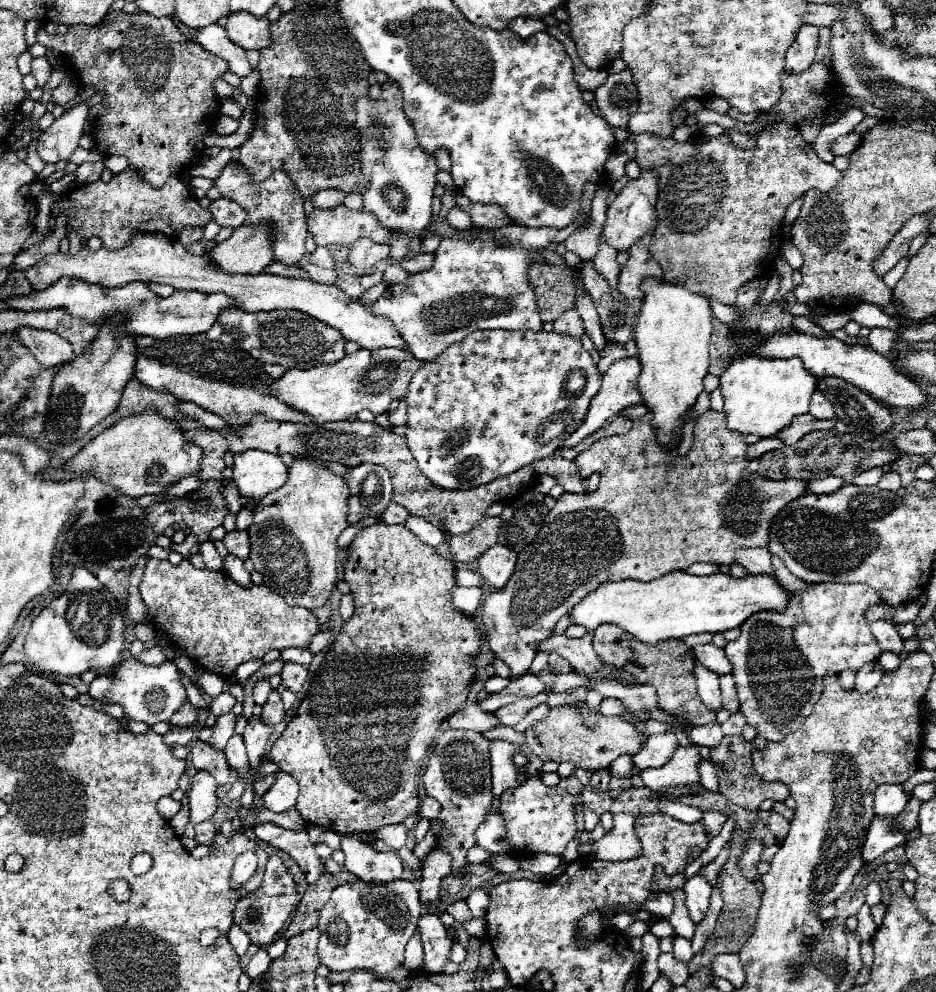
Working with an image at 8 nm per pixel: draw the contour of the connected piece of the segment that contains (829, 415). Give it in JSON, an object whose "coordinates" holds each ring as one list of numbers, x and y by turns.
{"coordinates":[[814,393,812,395,812,403,810,403,810,415,814,415,816,419,834,419,834,409,832,403,822,395,822,393]]}

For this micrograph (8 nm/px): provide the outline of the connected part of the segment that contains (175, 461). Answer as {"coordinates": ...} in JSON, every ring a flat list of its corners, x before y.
{"coordinates":[[148,409,136,415,122,417,112,427,94,437,78,455,74,455,66,467,72,471,94,471,96,477,110,483,130,497,142,497,148,493,166,493,180,479,196,475,204,451,184,437,178,423,158,409]]}

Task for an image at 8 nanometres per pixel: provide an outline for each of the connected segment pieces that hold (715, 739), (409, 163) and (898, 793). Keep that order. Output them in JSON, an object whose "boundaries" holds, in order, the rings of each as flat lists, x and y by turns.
{"boundaries":[[[716,721,710,725,696,725,690,731,690,739,696,745,704,745,704,747,716,747,722,741,722,737,724,737,724,733]],[[394,81,382,85,378,99,360,97,356,107,356,129,362,137,362,175,368,179,368,189,362,193,364,209,372,211,380,225,400,231,390,243,390,257,402,259,410,239,418,237,432,217,432,197,436,187,436,157,428,155,416,139,416,129,404,113,402,89]],[[880,785,874,793,874,811,880,817,884,815,896,817,898,813,902,813,908,799,910,795,904,791,902,785]]]}

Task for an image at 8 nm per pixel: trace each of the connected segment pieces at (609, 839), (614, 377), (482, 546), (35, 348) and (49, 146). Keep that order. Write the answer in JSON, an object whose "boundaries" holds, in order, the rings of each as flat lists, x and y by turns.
{"boundaries":[[[614,813,614,827,594,841,594,855,604,861,624,861,640,855,640,843,634,835,634,817,628,813]],[[630,357,630,359,620,359,616,363,610,365,610,369,604,373,602,377,602,387,600,391,596,393,596,397,592,399,590,403,590,409,586,413,586,421,562,443,562,447,574,447,576,443,580,443,584,437,588,437,590,433,594,433,596,429,604,427,604,423,608,419,612,419,614,415,618,415,624,407,628,405,636,405,636,403,642,403,642,395,640,395,640,389,638,389,638,377,640,377,640,371,642,371,642,365,636,357]],[[486,517,470,533,462,537,452,537,448,541,448,547,450,547,454,561,468,563,468,561,478,559,486,549,490,549,496,543,500,523,502,523,500,517]],[[20,327,16,329,16,337,34,353,34,357,44,367,60,367,74,359,72,345,64,337,58,337,54,331]],[[82,101,64,111,62,117,58,117,46,131,42,131,38,139,38,155,42,157,42,161,58,163,74,153,80,137,84,135,88,111,88,103]]]}

